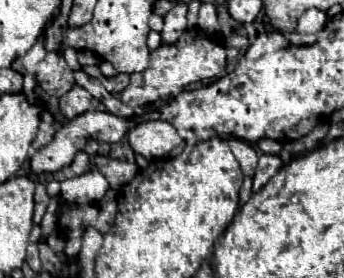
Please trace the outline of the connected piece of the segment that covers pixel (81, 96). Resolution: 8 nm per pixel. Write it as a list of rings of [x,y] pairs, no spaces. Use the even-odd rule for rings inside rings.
[[[76,84],[70,88],[68,94],[64,94],[60,98],[60,112],[66,118],[74,118],[74,116],[86,112],[88,108],[90,108],[90,94]]]

